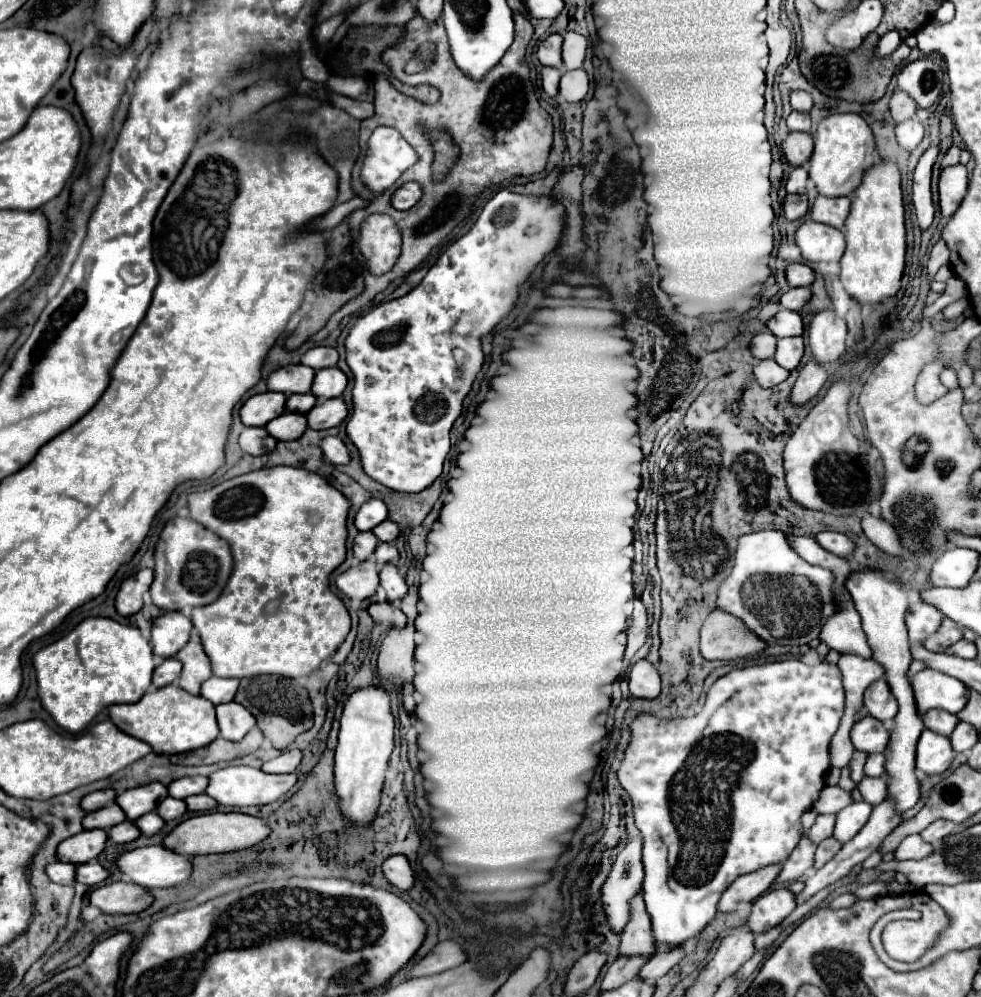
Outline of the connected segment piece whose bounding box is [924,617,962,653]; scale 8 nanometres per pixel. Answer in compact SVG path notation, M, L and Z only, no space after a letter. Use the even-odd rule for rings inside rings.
M944 617L940 629L938 629L934 635L930 635L930 639L924 641L924 647L926 647L928 651L944 653L950 645L954 645L954 643L960 641L960 639L962 639L962 633L960 633L960 629L956 627L956 623L950 623L950 619Z

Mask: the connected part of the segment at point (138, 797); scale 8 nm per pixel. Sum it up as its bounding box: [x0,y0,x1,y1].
[116,783,168,819]

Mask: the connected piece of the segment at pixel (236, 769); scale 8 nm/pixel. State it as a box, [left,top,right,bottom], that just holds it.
[204,765,298,807]

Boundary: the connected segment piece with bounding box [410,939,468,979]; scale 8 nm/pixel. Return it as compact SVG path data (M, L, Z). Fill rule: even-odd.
M454 939L440 941L420 963L416 963L416 967L410 973L410 979L412 977L426 977L426 975L442 973L446 969L458 967L466 959L468 959L466 951Z

